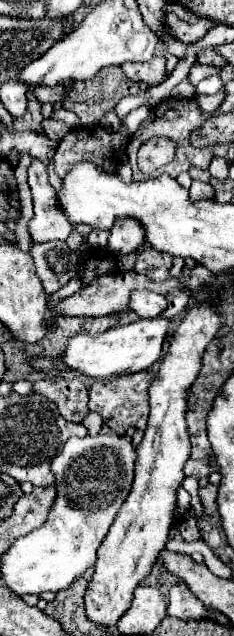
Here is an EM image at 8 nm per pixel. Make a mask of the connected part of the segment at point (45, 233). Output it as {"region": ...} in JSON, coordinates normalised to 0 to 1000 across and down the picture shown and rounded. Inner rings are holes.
{"region":[[[137,250],[120,263],[120,291],[145,310],[145,344],[120,351],[120,363],[154,382],[282,376],[308,366],[308,354],[239,325],[239,303],[205,285],[205,272],[179,253]]]}

